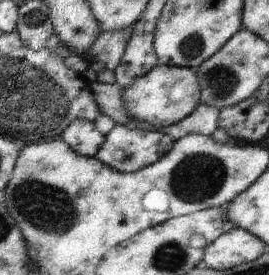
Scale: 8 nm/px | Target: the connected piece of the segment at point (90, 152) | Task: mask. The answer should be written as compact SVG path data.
M77 119L63 131L62 140L75 151L85 157L95 157L105 141L95 127L95 122Z

